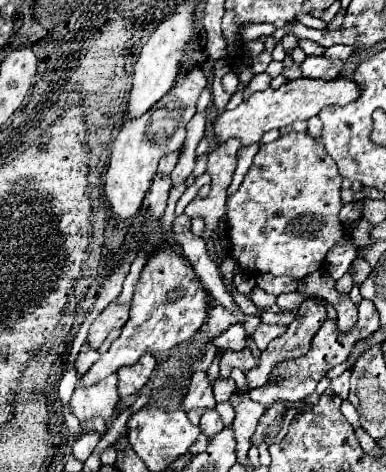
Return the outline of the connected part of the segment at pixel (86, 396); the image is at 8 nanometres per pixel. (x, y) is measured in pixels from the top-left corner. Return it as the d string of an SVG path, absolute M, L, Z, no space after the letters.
M112 374L106 380L98 382L96 386L90 386L90 388L78 386L70 400L72 414L80 422L88 422L96 416L100 416L100 418L104 418L104 422L108 422L118 404L116 382L118 382L118 378L116 378L116 374Z

